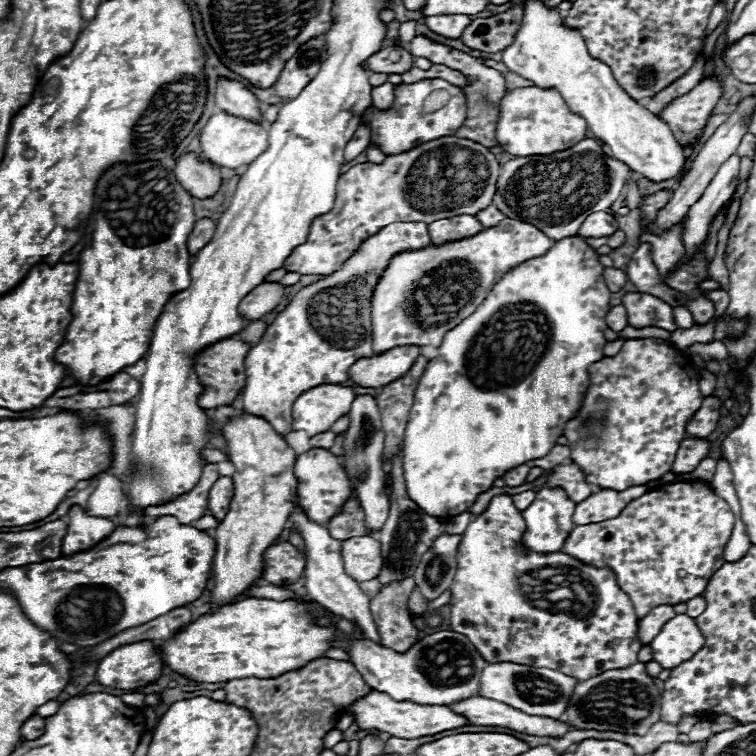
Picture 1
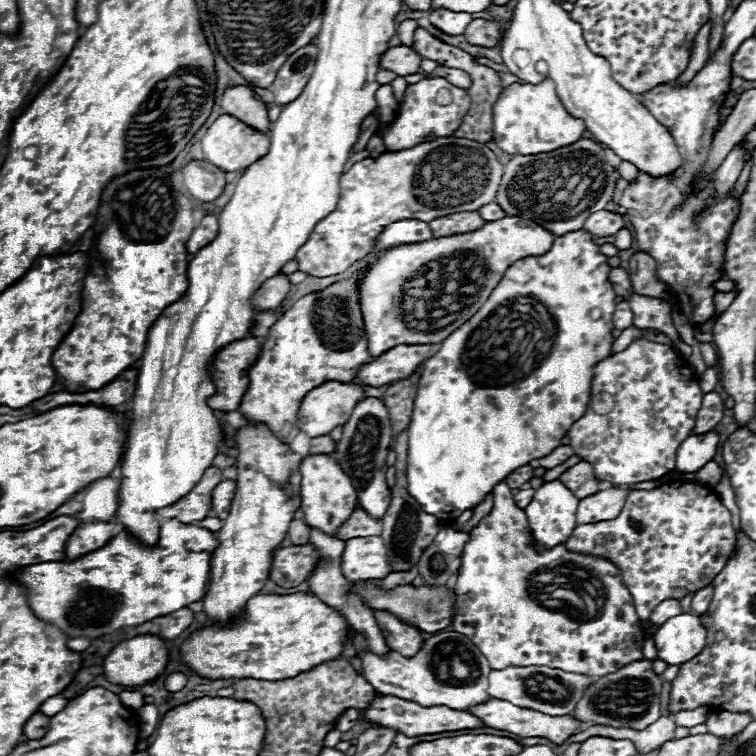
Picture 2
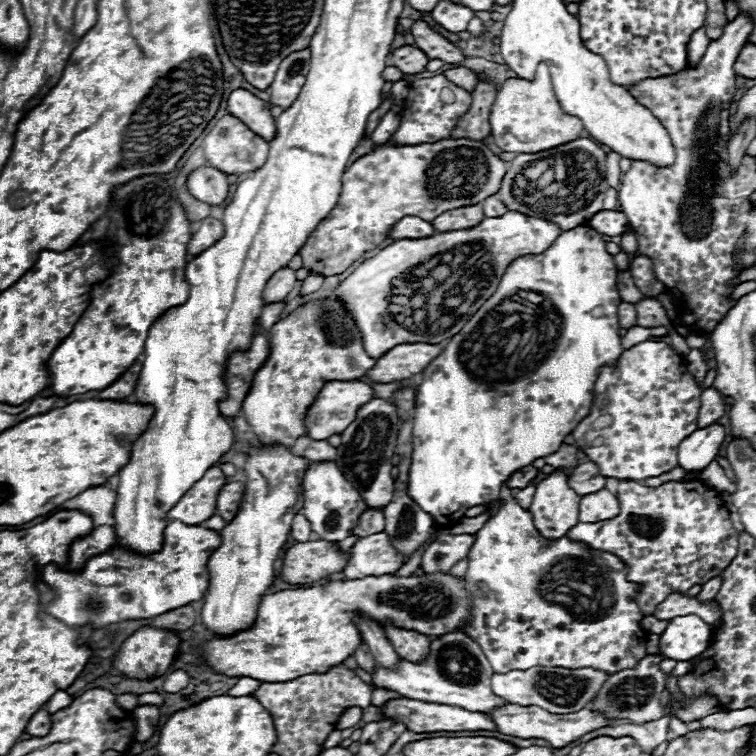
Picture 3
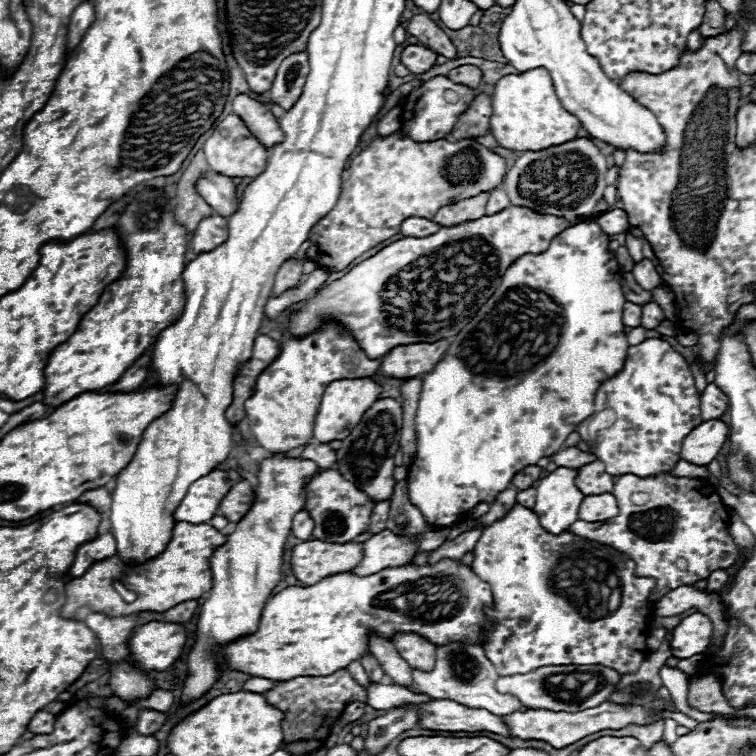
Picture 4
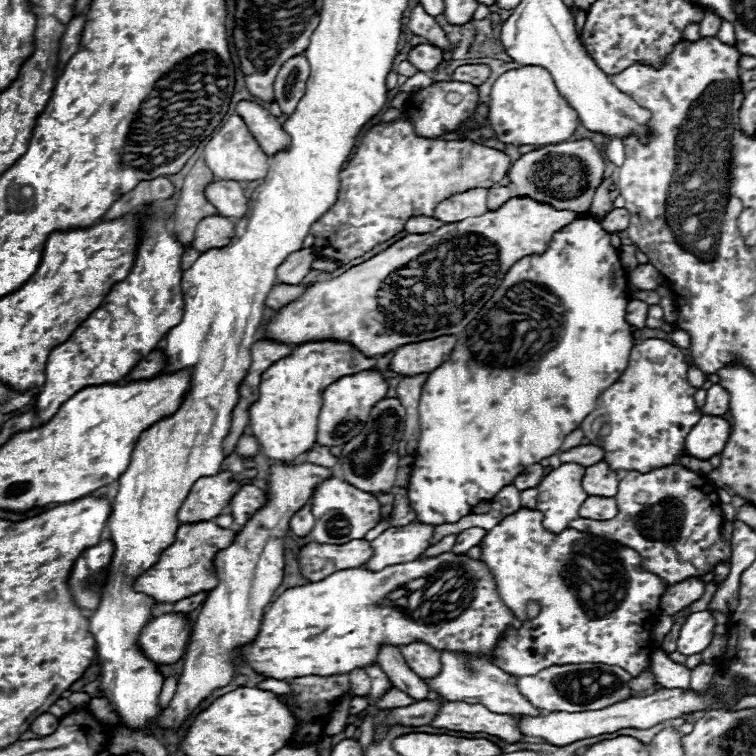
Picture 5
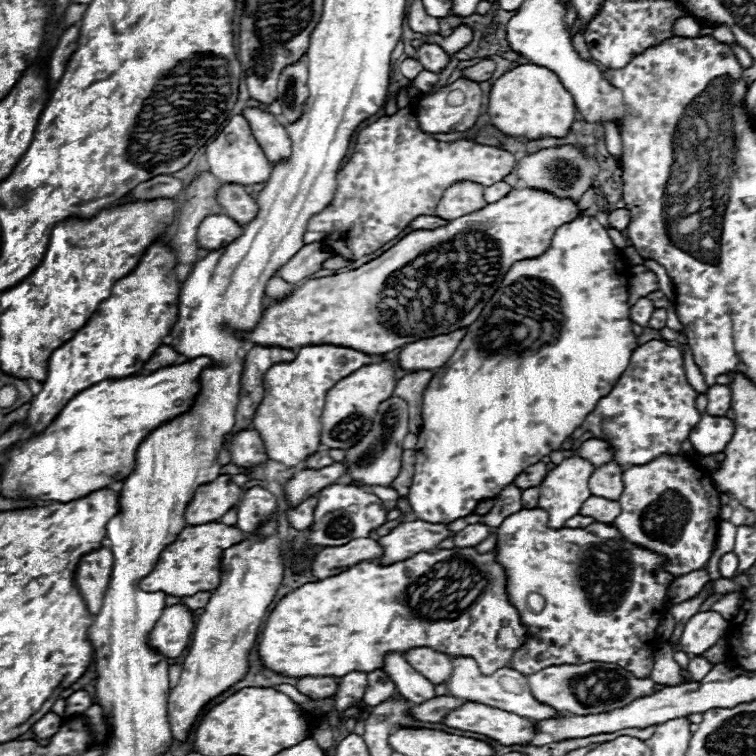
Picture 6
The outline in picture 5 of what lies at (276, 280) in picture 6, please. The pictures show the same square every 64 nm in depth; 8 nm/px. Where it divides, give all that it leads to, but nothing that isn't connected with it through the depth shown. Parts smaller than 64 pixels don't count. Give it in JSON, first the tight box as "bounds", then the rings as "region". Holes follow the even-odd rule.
{"bounds":[266,284,304,310],"region":[[[276,284],[268,298],[266,298],[266,306],[270,310],[280,310],[284,308],[288,302],[294,302],[296,298],[300,298],[300,294],[304,294],[304,288],[302,286],[288,286],[288,284]]]}

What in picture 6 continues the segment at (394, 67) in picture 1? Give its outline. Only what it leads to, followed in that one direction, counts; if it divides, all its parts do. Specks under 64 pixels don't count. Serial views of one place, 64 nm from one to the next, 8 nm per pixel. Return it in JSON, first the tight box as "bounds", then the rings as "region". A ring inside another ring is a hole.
{"bounds":[416,44,450,72],"region":[[[422,44],[416,50],[416,60],[424,66],[424,70],[440,72],[448,64],[450,56],[438,44]]]}

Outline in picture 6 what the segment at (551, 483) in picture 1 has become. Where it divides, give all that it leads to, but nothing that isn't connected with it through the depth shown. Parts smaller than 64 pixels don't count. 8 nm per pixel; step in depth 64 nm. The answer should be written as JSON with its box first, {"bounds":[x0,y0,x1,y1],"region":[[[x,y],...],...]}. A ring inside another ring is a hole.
{"bounds":[588,462,624,500],"region":[[[614,462],[598,466],[590,474],[588,488],[592,490],[594,496],[602,496],[602,498],[608,498],[608,500],[618,500],[622,490],[624,490],[622,472],[624,470],[620,466],[616,466]]]}

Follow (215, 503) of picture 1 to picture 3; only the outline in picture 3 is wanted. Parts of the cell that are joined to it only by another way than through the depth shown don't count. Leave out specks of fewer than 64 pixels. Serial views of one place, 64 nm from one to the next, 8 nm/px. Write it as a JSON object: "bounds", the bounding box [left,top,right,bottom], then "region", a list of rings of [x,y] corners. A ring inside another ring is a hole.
{"bounds":[216,482,244,522],"region":[[[226,482],[216,498],[216,514],[230,522],[238,510],[238,502],[242,498],[244,484],[242,482]]]}

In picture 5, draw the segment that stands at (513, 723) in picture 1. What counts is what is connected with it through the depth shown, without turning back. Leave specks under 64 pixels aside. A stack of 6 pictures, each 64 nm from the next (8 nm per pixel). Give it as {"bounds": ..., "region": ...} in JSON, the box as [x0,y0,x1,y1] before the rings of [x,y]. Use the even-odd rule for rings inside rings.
{"bounds":[518,690,714,746],"region":[[[658,690],[646,698],[630,698],[624,702],[616,702],[612,706],[606,706],[604,710],[586,710],[586,712],[550,712],[540,716],[518,716],[518,728],[524,736],[544,738],[548,744],[554,746],[566,746],[576,740],[584,740],[590,736],[616,732],[622,728],[650,728],[654,724],[678,718],[682,714],[688,714],[692,710],[706,710],[714,700],[714,694],[706,694],[704,698],[696,696],[692,690]]]}

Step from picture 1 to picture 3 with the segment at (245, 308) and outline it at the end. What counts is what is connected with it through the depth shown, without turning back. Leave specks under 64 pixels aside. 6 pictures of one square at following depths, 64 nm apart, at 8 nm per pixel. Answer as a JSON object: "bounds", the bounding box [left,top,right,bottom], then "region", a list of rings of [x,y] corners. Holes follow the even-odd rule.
{"bounds":[262,268,296,304],"region":[[[280,268],[268,280],[268,284],[264,288],[264,294],[262,294],[264,304],[268,304],[268,302],[282,302],[290,294],[294,284],[296,284],[296,272],[290,270],[290,268]]]}

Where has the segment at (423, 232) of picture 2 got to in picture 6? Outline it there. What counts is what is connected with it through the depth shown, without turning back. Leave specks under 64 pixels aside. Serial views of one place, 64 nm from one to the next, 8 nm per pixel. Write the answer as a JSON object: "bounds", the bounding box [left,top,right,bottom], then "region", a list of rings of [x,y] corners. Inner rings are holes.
{"bounds":[410,216,448,230],"region":[[[420,216],[420,218],[414,218],[410,222],[410,228],[412,230],[434,230],[434,228],[440,228],[440,226],[446,226],[448,222],[438,218],[438,216]]]}

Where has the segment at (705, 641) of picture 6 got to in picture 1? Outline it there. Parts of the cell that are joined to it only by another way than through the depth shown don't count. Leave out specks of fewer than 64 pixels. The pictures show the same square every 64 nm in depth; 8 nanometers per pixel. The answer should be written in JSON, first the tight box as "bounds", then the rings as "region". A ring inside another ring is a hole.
{"bounds":[650,614,704,670],"region":[[[678,614],[668,620],[658,636],[650,642],[652,660],[664,670],[674,670],[682,662],[690,660],[704,646],[704,636],[694,618]]]}

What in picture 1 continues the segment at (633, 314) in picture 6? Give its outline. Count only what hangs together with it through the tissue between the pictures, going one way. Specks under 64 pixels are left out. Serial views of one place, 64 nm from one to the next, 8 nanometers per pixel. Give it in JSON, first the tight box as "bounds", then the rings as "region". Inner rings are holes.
{"bounds":[606,306,628,332],"region":[[[614,306],[614,308],[610,308],[608,314],[606,314],[606,324],[608,324],[608,328],[614,330],[614,332],[620,332],[622,328],[626,328],[626,326],[628,326],[628,320],[626,320],[626,310],[624,310],[624,306]]]}

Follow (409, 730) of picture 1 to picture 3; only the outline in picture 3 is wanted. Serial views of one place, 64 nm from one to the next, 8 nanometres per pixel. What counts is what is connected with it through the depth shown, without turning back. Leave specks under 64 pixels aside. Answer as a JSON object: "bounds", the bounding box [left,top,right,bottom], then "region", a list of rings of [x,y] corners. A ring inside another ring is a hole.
{"bounds":[382,698,496,732],"region":[[[394,698],[382,706],[382,716],[404,722],[410,732],[460,732],[496,730],[496,724],[482,712],[468,712],[448,704],[426,704],[420,700]]]}

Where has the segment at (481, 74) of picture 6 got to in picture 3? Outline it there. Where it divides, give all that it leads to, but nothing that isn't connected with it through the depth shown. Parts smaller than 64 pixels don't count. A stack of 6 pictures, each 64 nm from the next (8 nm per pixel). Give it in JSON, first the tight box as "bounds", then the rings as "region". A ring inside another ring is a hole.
{"bounds":[442,66,476,92],"region":[[[460,66],[460,68],[448,68],[448,70],[444,70],[442,74],[444,74],[452,84],[456,84],[456,86],[468,90],[468,92],[472,92],[474,86],[476,86],[476,74],[474,74],[474,70],[470,70],[470,68],[464,68],[464,66]]]}

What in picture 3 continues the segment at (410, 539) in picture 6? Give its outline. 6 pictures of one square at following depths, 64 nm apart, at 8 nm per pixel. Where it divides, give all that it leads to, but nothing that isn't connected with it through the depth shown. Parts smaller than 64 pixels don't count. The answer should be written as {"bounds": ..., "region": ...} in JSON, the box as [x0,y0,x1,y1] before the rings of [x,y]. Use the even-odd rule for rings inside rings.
{"bounds":[344,532,402,578],"region":[[[384,532],[358,538],[348,550],[344,578],[366,578],[368,574],[392,574],[402,566],[402,558],[394,552]]]}

